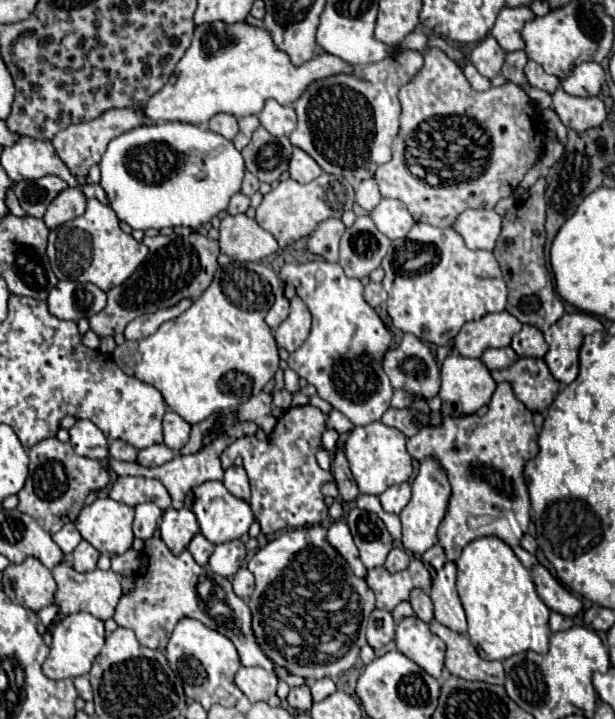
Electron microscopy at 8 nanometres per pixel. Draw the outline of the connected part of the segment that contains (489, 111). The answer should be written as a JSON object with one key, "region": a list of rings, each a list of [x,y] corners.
{"region":[[[428,48],[424,52],[424,66],[400,88],[398,98],[402,116],[400,132],[392,146],[392,160],[382,164],[374,178],[380,194],[384,198],[402,200],[416,222],[446,228],[454,226],[456,218],[468,208],[494,208],[498,200],[508,198],[514,192],[542,154],[546,126],[526,90],[506,82],[504,86],[478,92],[440,48]]]}

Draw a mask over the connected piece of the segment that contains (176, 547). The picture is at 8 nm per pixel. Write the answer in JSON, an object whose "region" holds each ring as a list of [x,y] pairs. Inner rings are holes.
{"region":[[[168,508],[162,516],[162,524],[160,524],[160,534],[162,540],[166,542],[166,546],[170,548],[172,554],[182,554],[184,548],[188,548],[190,540],[200,532],[198,520],[192,514],[192,510],[188,508]]]}

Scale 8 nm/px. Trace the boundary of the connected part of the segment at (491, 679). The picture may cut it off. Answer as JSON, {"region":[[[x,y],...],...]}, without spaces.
{"region":[[[432,620],[430,630],[446,644],[446,670],[464,680],[504,684],[504,668],[498,660],[482,660],[468,636],[452,632],[440,622]]]}

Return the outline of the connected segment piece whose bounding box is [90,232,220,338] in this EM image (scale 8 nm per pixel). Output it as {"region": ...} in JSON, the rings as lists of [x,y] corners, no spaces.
{"region":[[[198,232],[182,238],[178,234],[172,236],[144,236],[142,240],[148,246],[146,260],[136,268],[136,272],[120,286],[108,290],[108,304],[102,312],[90,318],[90,330],[100,338],[122,334],[126,324],[142,314],[152,314],[164,308],[176,306],[184,298],[198,298],[212,282],[212,276],[218,268],[220,244],[218,240],[210,240]]]}

